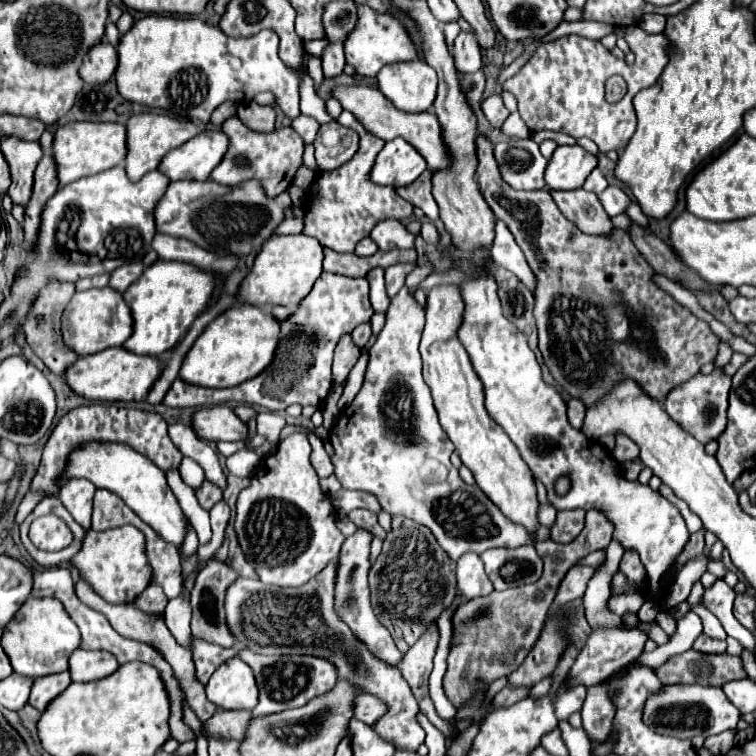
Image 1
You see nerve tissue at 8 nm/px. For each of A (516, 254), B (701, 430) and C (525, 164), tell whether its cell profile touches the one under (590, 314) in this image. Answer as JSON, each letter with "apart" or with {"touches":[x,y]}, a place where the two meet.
{"A":{"touches":[522,252]},"B":{"touches":[678,384]},"C":{"touches":[504,179]}}

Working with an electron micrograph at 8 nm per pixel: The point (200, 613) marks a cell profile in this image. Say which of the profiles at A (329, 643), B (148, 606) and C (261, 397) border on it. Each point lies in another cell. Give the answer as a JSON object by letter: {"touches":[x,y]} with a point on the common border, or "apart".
{"A":{"touches":[225,610]},"B":"apart","C":"apart"}

